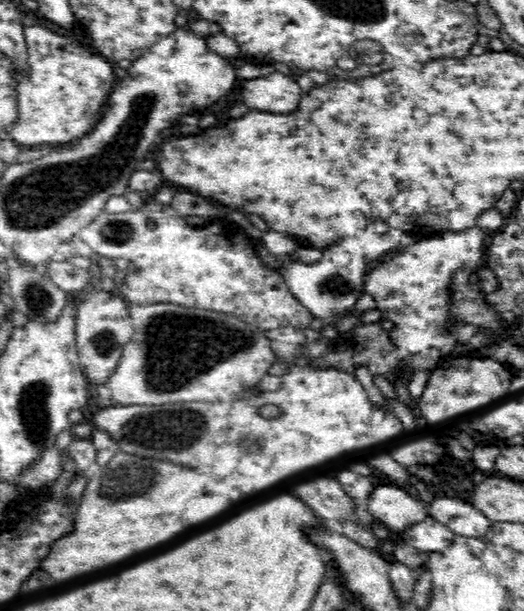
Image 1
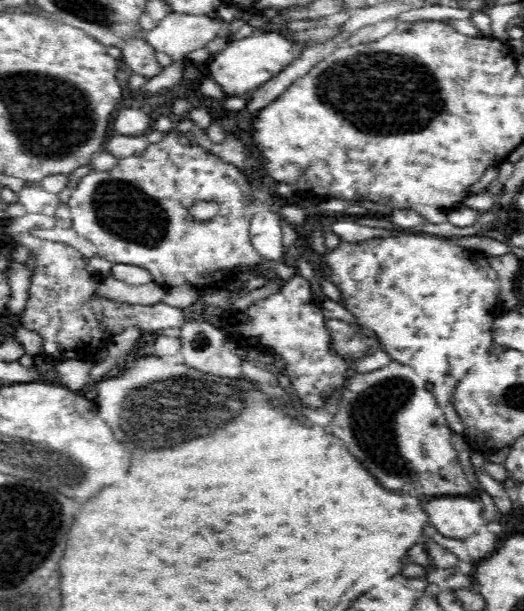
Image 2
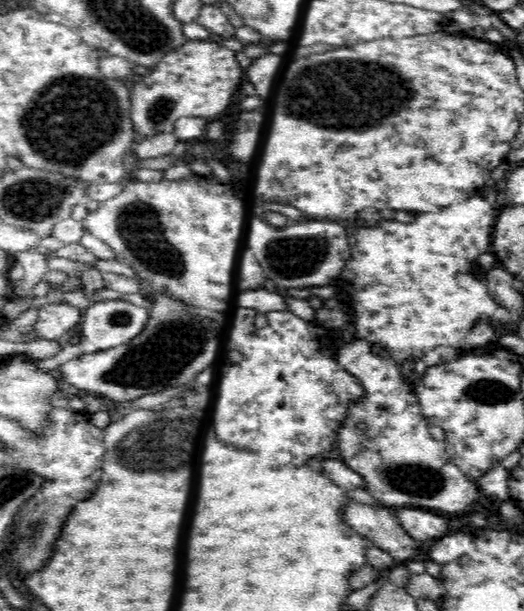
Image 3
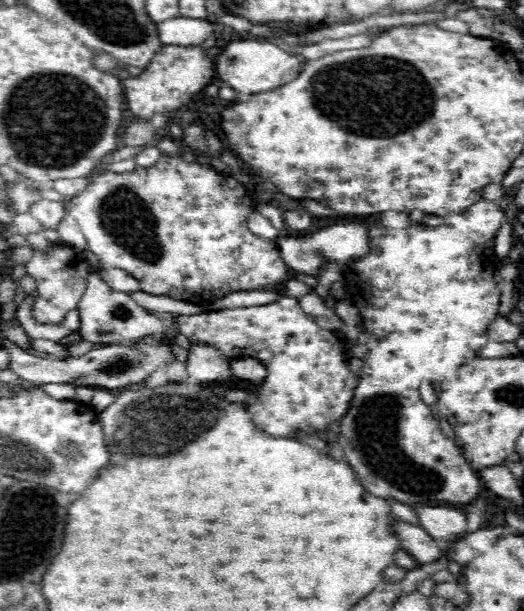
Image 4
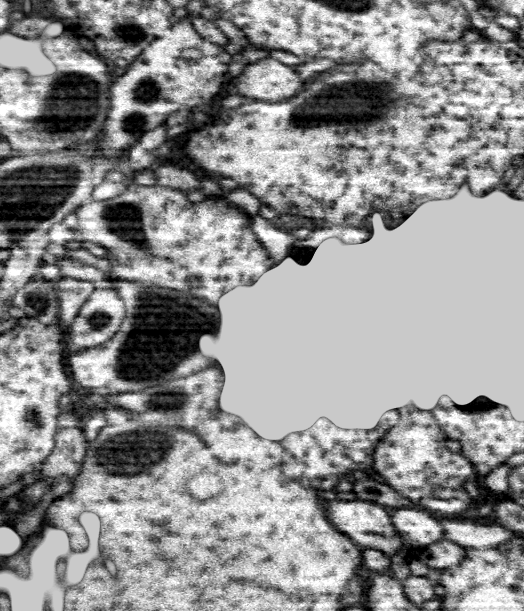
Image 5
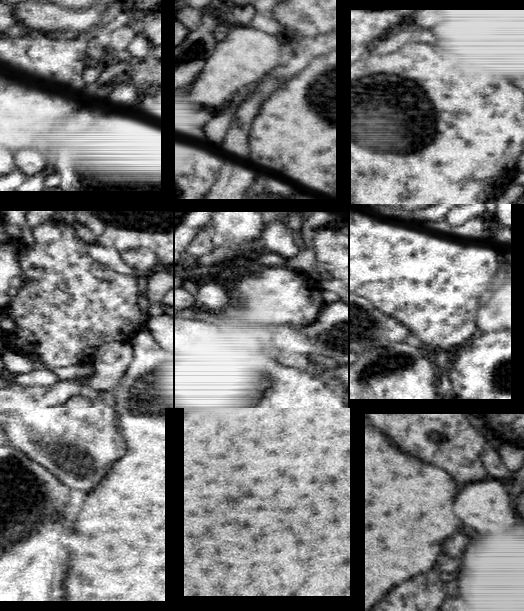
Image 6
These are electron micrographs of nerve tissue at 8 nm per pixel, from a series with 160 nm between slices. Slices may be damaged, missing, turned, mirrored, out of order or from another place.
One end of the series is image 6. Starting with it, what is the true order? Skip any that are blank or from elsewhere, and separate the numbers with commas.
6, 2, 4, 3, 5, 1

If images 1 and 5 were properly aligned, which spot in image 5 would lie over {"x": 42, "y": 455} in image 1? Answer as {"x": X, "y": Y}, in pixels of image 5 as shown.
{"x": 34, "y": 436}

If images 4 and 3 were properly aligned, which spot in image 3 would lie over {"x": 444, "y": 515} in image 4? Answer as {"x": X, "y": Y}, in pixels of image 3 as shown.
{"x": 436, "y": 513}

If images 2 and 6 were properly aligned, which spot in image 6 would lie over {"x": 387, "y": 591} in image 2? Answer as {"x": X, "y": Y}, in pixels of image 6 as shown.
{"x": 405, "y": 587}

